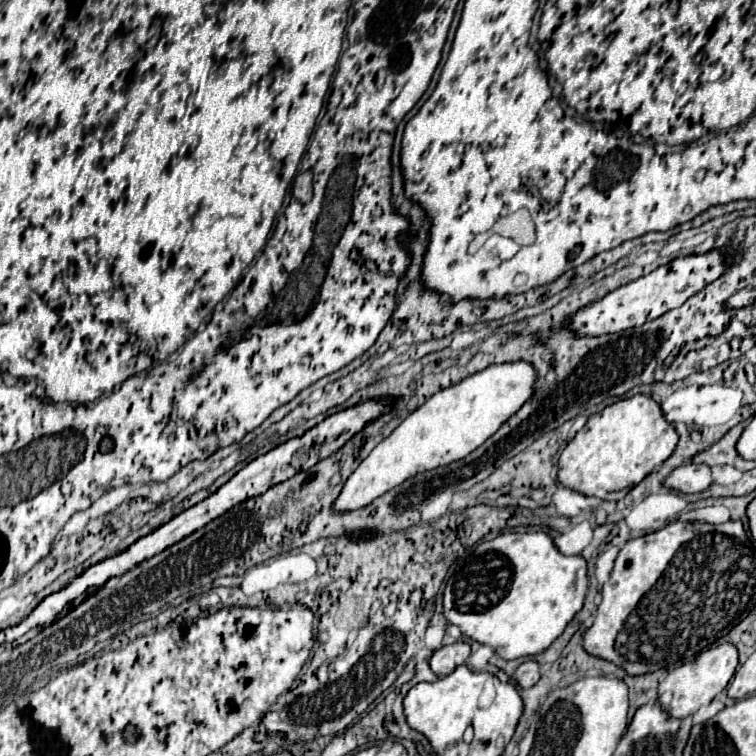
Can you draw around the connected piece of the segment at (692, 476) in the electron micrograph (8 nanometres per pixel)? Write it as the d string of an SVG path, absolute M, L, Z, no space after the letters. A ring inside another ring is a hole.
M684 464L672 470L672 474L664 482L664 486L684 494L704 492L712 484L714 484L714 476L706 464Z

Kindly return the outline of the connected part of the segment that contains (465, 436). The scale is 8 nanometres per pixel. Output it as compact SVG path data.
M528 362L494 364L486 370L464 378L462 382L440 390L420 408L416 408L388 438L384 438L370 456L348 478L342 494L338 496L334 510L350 512L368 506L378 496L386 494L404 480L462 460L480 444L484 444L518 408L530 400L536 372Z

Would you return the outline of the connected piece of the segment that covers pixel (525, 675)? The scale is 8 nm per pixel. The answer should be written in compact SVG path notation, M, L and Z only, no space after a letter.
M534 660L522 662L522 664L516 668L516 672L512 674L512 680L518 682L522 688L534 686L534 684L540 680L540 666L538 666Z

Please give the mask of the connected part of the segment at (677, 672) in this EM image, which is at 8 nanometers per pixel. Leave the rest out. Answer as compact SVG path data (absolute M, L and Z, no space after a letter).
M722 644L710 650L704 650L702 654L698 654L692 662L686 662L678 668L674 668L664 682L660 682L658 688L658 700L662 704L662 710L670 716L670 718L686 718L698 712L700 706L706 706L714 700L714 696L718 696L726 684L730 682L730 678L734 676L738 664L738 650L732 644Z

